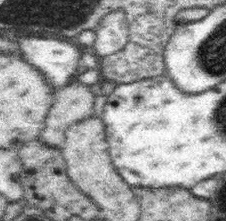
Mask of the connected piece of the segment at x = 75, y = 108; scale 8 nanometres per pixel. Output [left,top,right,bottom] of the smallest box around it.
[38,80,95,150]

